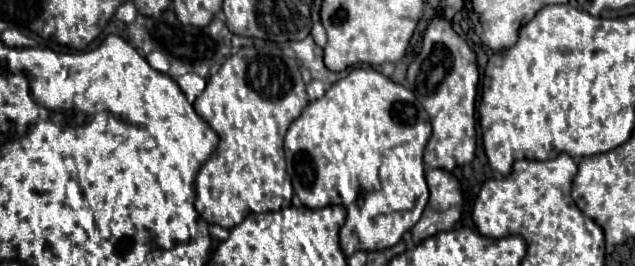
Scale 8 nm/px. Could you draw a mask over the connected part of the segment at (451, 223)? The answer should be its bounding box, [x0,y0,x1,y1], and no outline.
[410,168,463,244]

